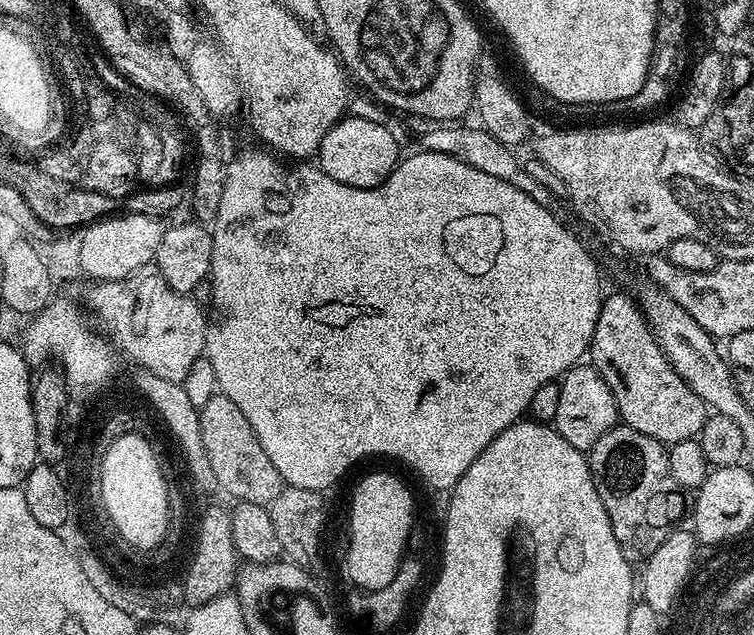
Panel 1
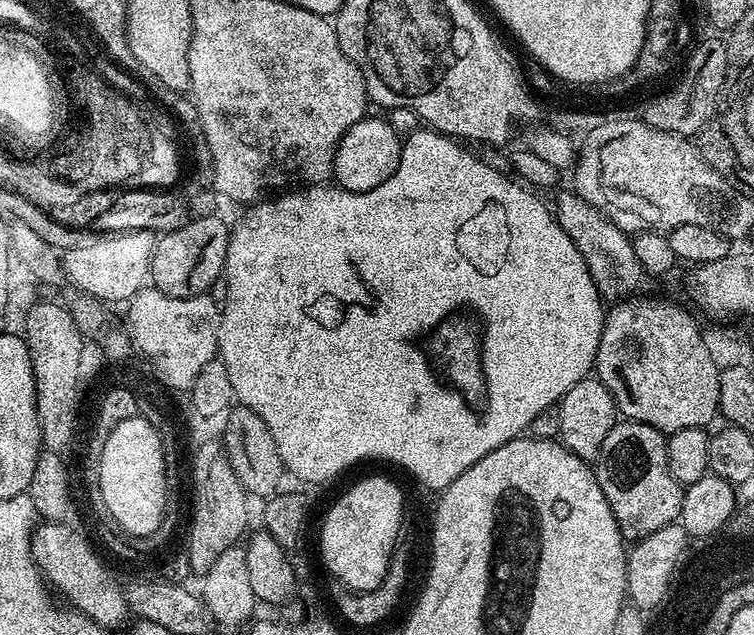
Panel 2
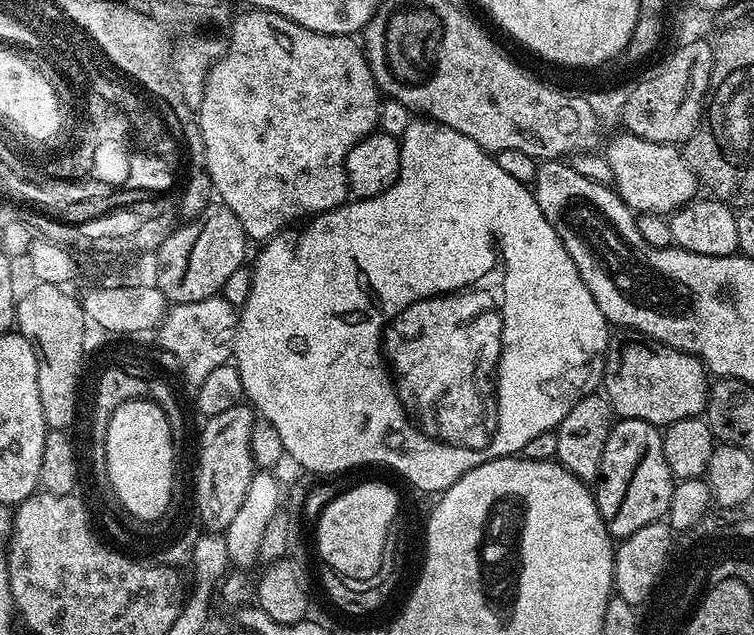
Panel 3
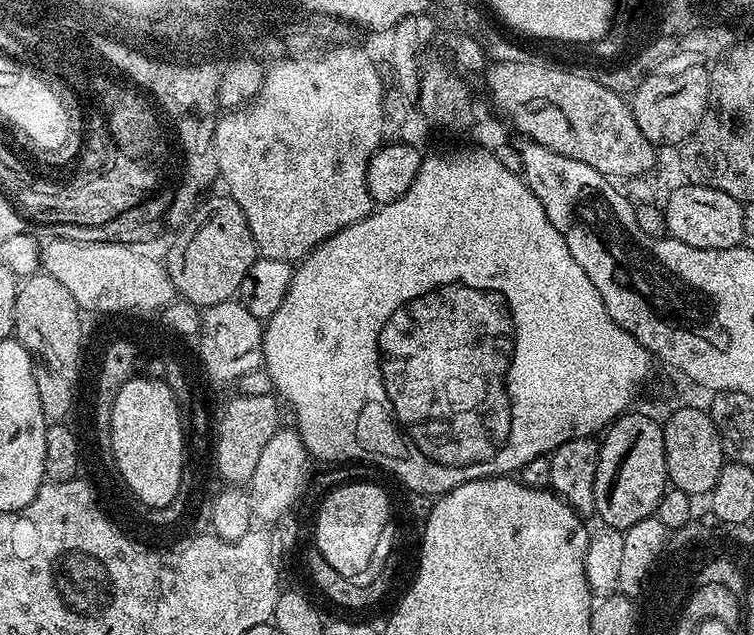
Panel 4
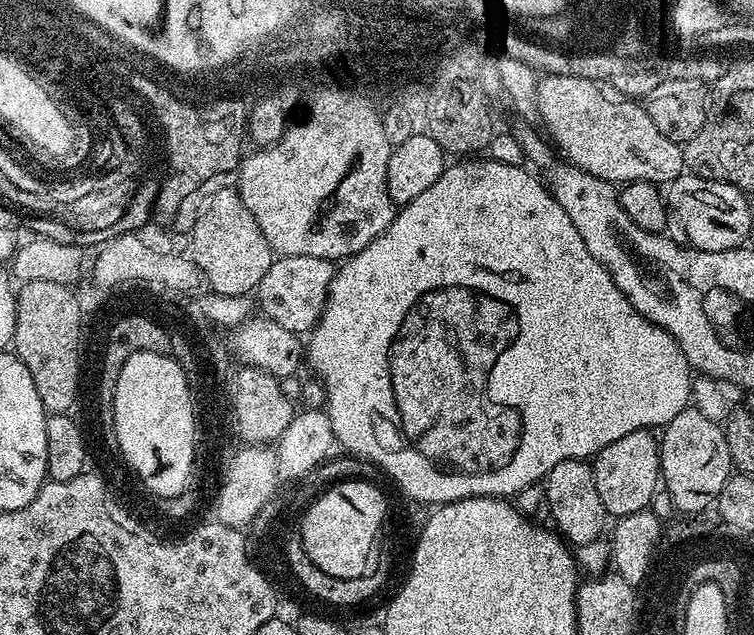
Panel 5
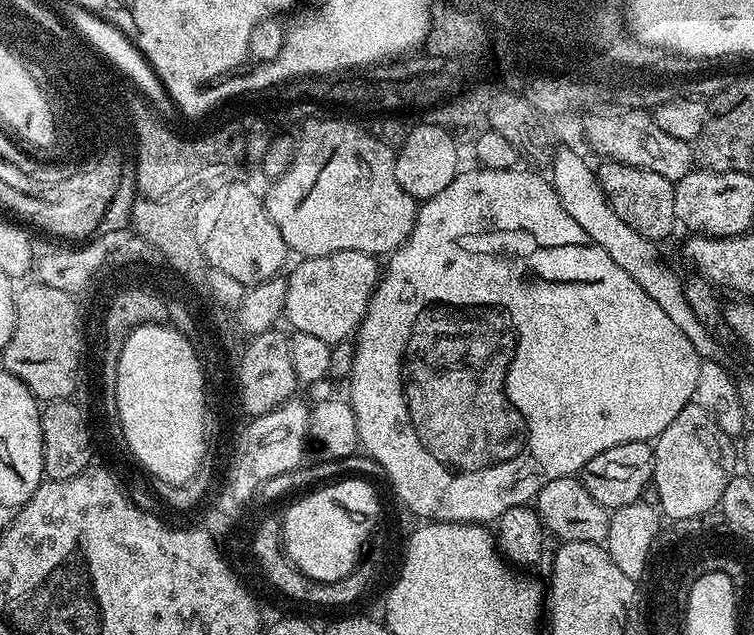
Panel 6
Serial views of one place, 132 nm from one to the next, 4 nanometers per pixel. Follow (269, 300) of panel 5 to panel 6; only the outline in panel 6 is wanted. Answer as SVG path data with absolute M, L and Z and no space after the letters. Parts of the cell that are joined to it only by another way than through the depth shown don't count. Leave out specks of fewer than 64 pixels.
M342 250L341 252L335 252L329 256L309 256L299 261L301 264L293 270L292 273L287 273L286 279L288 285L286 286L286 298L284 299L284 310L282 313L283 319L289 320L293 325L291 326L295 331L301 332L302 334L314 334L314 338L322 338L322 342L334 345L340 343L343 340L349 339L359 329L361 322L364 321L364 316L368 312L368 307L372 301L372 295L376 289L377 284L380 283L382 275L382 264L379 259L370 254L362 254L358 250Z

